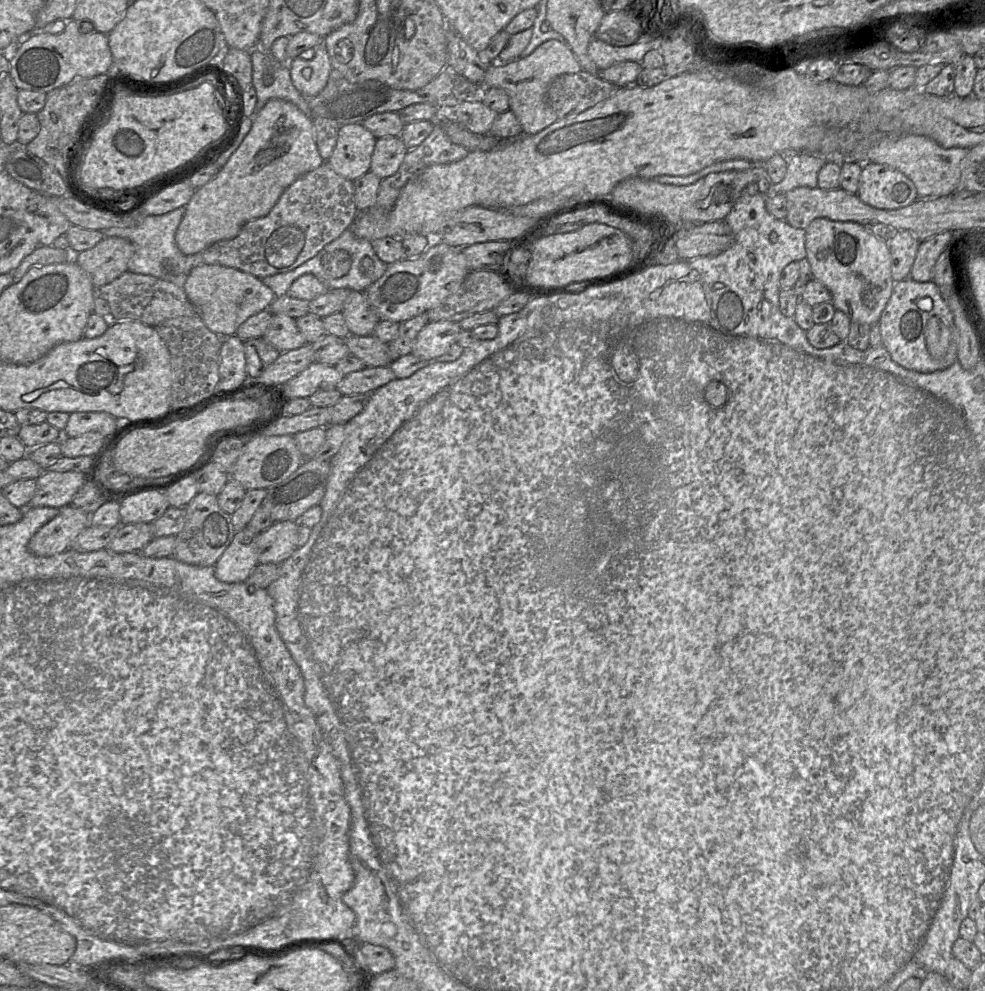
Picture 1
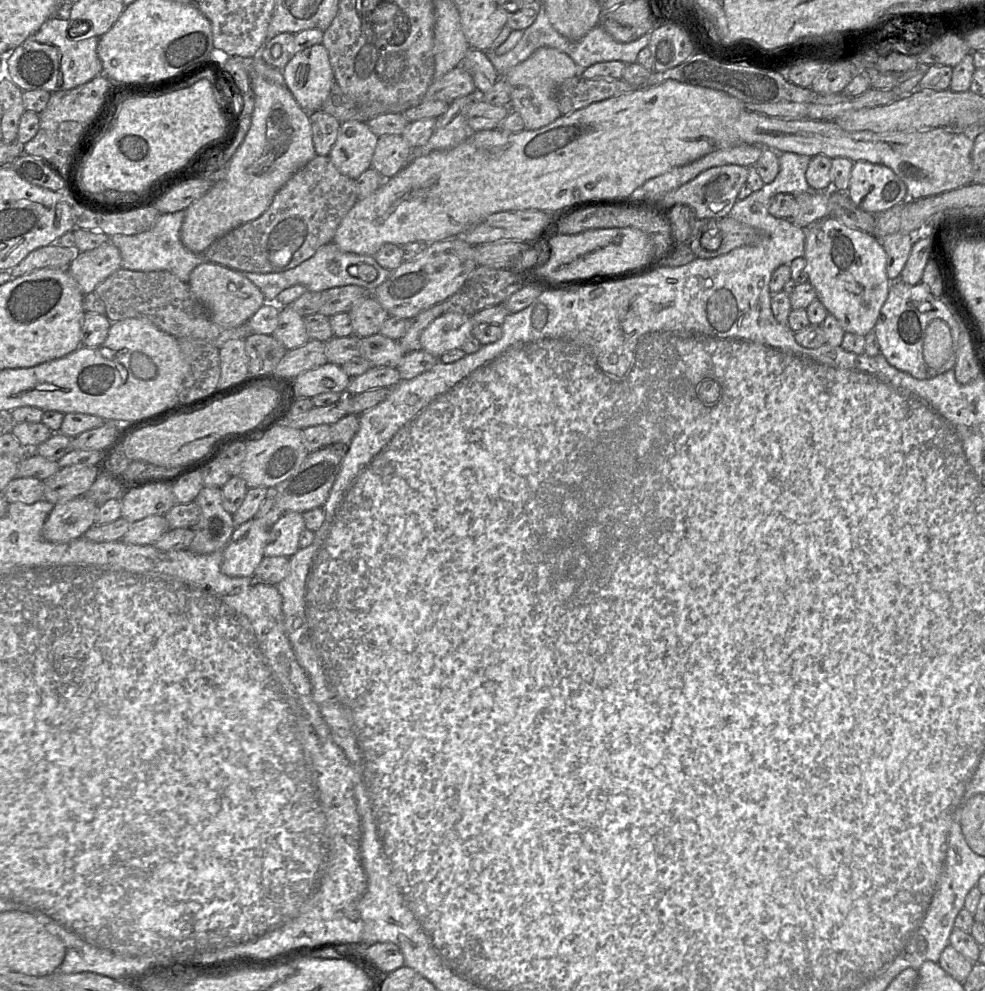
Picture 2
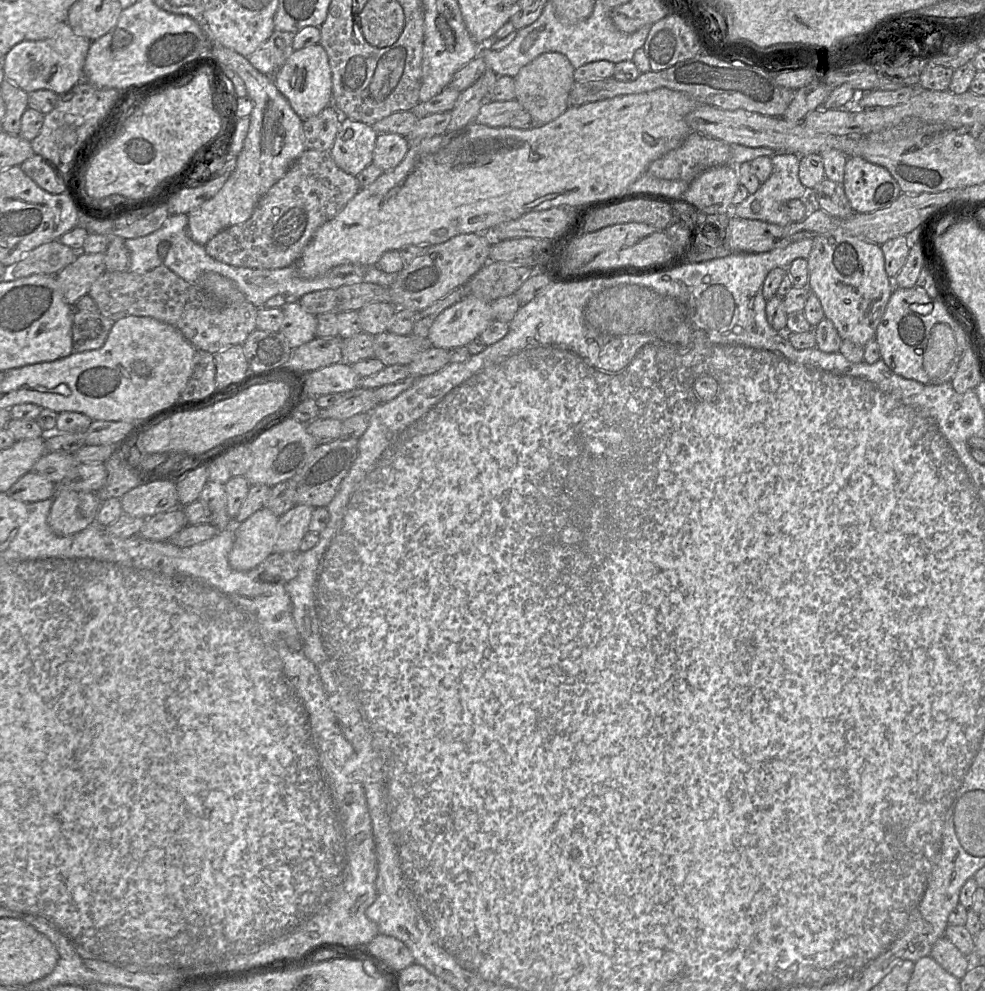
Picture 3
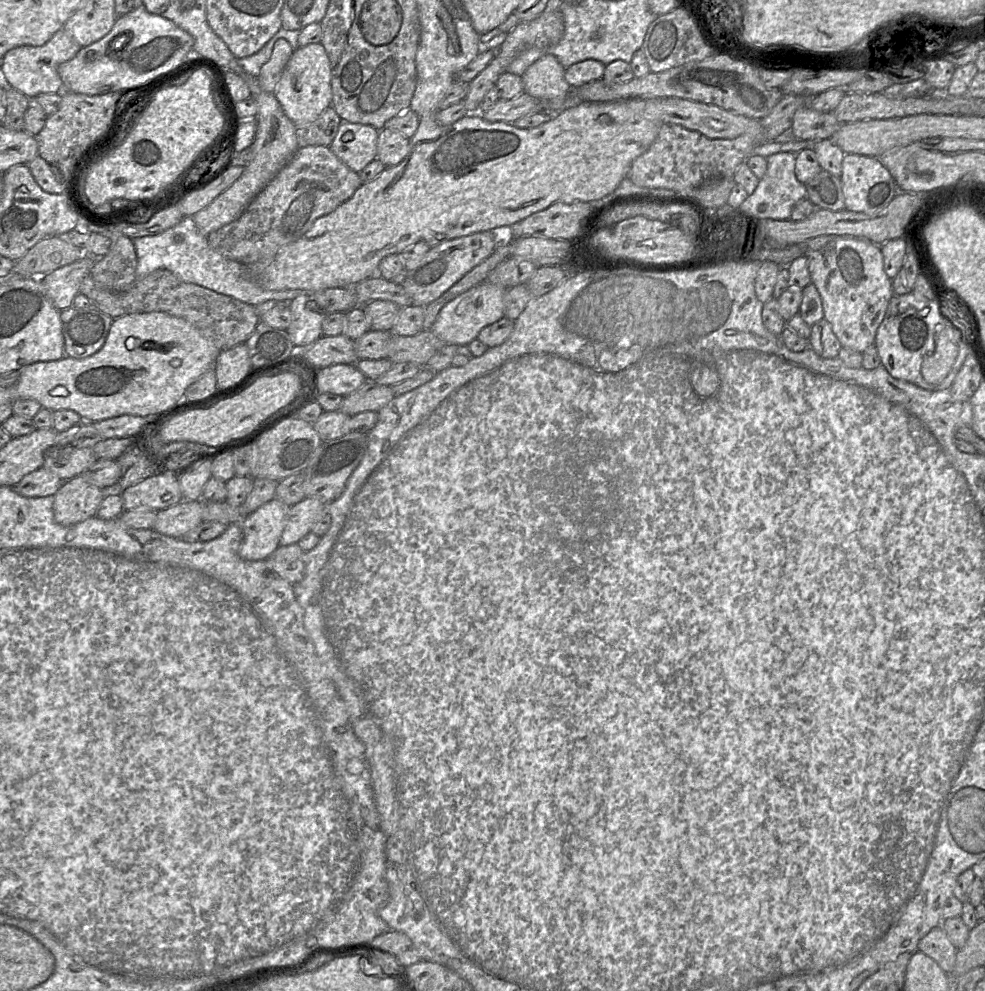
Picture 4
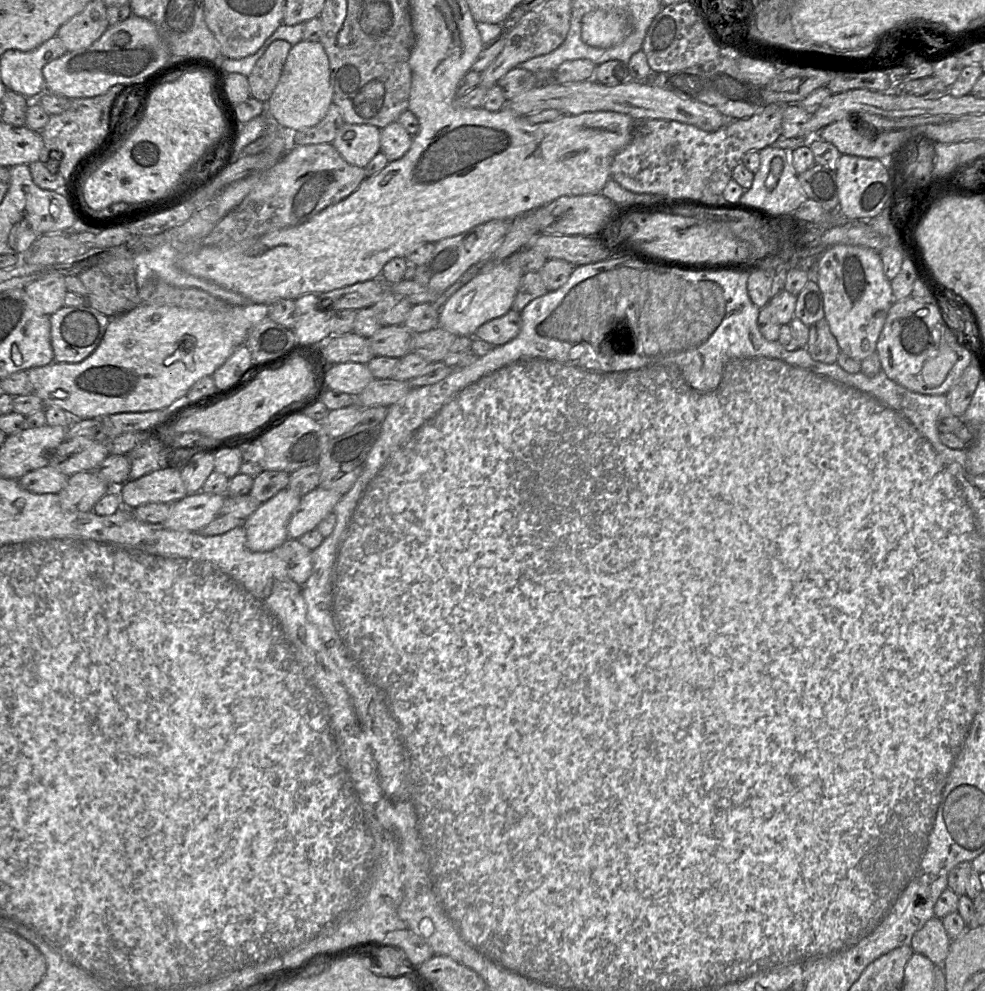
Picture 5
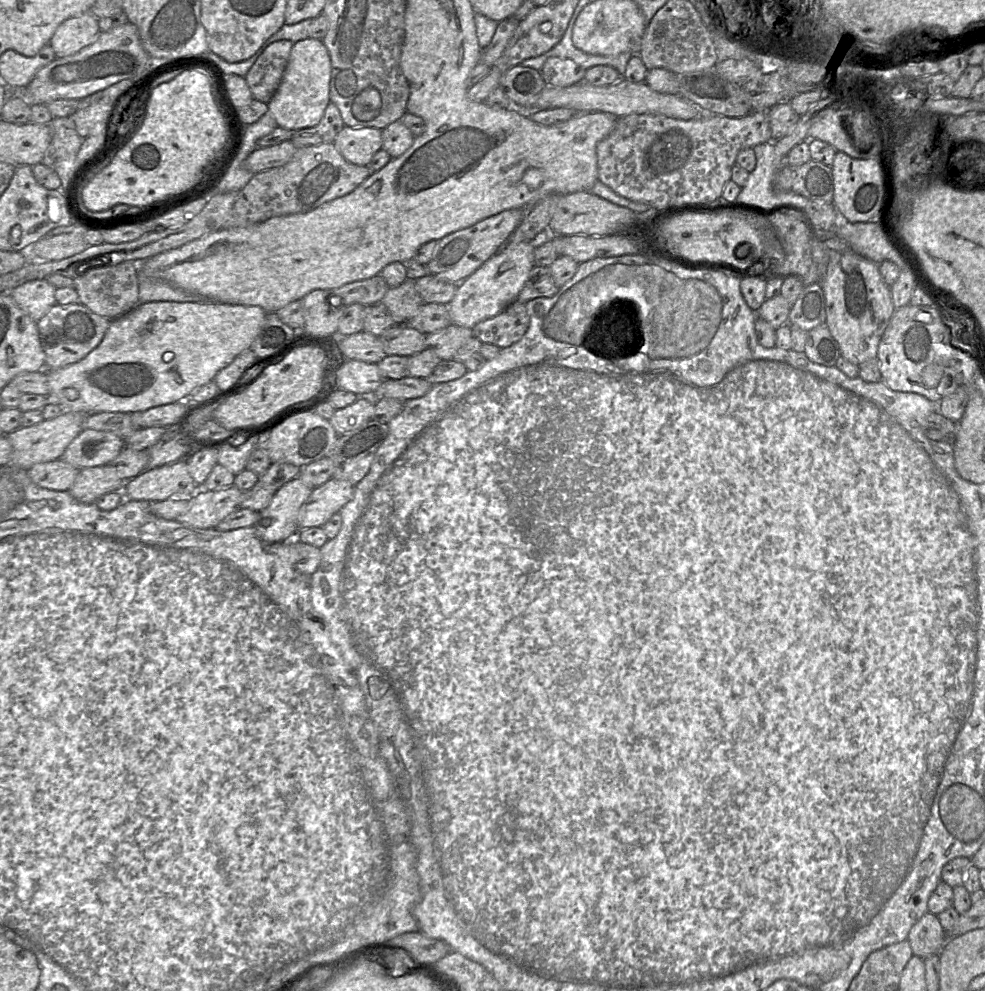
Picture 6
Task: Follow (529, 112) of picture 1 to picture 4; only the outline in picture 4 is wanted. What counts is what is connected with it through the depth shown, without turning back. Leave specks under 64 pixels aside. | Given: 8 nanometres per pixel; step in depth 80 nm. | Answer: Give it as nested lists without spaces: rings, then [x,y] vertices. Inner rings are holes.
[[[544,55],[528,67],[521,76],[524,92],[540,100],[544,104],[545,111],[539,113],[556,114],[560,111],[564,111],[562,110],[563,102],[567,93],[572,89],[566,82],[564,74],[565,68],[555,56]]]

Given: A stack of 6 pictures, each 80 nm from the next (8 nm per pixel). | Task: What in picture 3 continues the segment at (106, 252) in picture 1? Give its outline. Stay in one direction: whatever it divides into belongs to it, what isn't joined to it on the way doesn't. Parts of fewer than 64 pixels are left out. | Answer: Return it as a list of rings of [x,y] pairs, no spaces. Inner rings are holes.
[[[80,254],[77,259],[55,276],[64,300],[71,306],[89,290],[95,280],[106,271],[105,254]]]

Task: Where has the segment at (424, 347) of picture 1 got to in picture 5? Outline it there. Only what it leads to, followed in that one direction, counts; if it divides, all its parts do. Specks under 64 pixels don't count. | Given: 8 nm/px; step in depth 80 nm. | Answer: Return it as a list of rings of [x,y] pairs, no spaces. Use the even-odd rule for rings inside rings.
[[[508,258],[490,271],[477,275],[441,307],[438,326],[456,336],[473,337],[482,324],[501,317],[512,309],[523,276],[520,267],[516,263],[509,263]]]

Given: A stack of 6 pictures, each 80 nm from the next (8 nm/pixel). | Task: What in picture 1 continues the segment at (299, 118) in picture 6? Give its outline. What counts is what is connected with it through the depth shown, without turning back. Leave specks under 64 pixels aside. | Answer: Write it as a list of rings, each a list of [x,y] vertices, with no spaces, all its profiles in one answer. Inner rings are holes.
[[[323,44],[313,48],[311,59],[300,56],[289,60],[288,68],[295,88],[306,98],[319,94],[326,86],[332,66]]]

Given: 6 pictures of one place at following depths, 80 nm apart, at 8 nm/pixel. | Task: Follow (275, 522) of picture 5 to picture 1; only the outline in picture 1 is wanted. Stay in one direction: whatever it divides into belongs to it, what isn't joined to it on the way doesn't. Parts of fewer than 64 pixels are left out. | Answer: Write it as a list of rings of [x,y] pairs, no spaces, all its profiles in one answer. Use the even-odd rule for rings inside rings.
[[[246,528],[236,532],[232,542],[214,565],[218,580],[226,583],[246,582],[259,563],[257,535]]]

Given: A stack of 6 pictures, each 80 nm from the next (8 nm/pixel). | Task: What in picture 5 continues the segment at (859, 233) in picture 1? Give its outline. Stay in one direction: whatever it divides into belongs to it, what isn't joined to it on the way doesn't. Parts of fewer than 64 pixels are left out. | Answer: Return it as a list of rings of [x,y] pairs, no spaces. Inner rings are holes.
[[[834,245],[818,255],[813,266],[813,277],[817,282],[824,304],[824,315],[830,331],[836,338],[841,352],[863,361],[876,352],[876,345],[884,327],[889,310],[894,303],[890,280],[883,272],[880,251],[851,245]]]

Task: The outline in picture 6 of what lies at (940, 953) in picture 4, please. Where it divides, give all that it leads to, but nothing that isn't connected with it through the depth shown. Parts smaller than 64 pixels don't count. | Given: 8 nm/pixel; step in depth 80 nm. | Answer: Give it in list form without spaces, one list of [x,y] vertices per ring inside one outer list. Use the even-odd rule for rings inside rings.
[[[929,911],[912,926],[908,934],[913,954],[924,959],[931,955],[939,955],[947,940],[946,931],[937,915]]]

